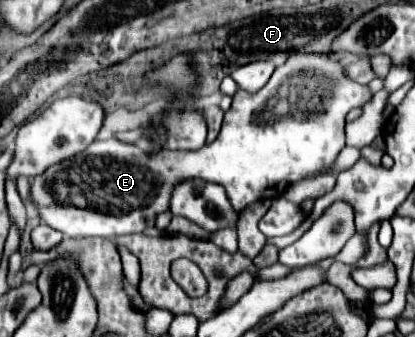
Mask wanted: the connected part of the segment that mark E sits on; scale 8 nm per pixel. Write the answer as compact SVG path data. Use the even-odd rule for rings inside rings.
M293 53L281 67L275 69L275 73L271 75L269 83L257 91L257 93L247 93L247 91L237 91L235 97L233 97L233 105L231 109L225 113L225 121L223 121L223 127L221 127L221 133L219 137L197 149L197 151L153 151L149 155L149 151L145 149L139 149L137 145L129 145L129 143L123 143L119 139L107 139L107 141L93 141L87 151L75 155L73 159L67 159L65 163L59 163L57 167L49 167L49 171L45 171L45 175L37 175L37 179L33 179L31 183L31 195L33 195L33 203L39 207L39 213L41 213L41 221L73 239L81 239L81 237L115 237L115 235L129 235L129 233L143 233L147 227L153 227L155 225L155 217L163 211L169 211L169 201L171 201L171 193L173 193L173 187L177 187L179 183L187 181L187 179L205 179L205 181L211 181L211 183L219 183L225 187L227 195L229 195L229 201L233 203L233 207L237 211L243 211L247 205L259 201L261 197L265 197L265 193L269 193L269 199L275 199L279 195L283 195L283 191L287 189L287 185L301 181L305 177L311 177L313 173L321 171L323 167L329 167L333 165L335 157L339 155L339 151L345 147L345 117L351 109L355 107L363 107L365 103L369 103L373 99L373 93L369 91L369 85L359 85L355 83L353 79L349 79L345 75L345 67L341 61L335 61L331 59L329 55L325 53Z

